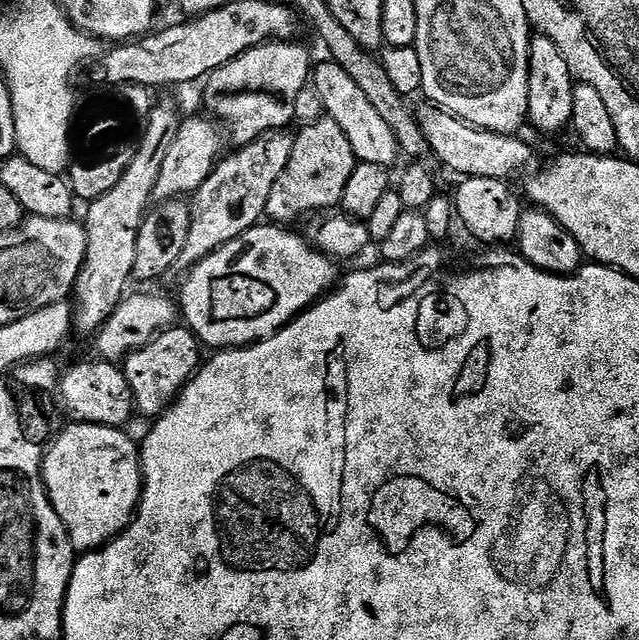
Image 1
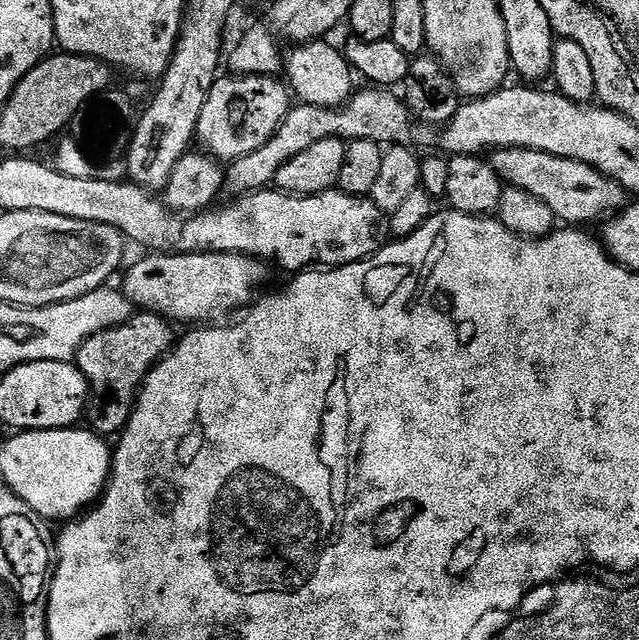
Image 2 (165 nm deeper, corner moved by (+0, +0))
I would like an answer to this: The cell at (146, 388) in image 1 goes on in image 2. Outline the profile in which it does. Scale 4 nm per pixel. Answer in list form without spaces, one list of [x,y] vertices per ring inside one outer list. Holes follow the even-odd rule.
[[[140,310],[126,322],[102,330],[82,342],[74,363],[88,380],[86,424],[96,435],[112,438],[127,428],[148,371],[172,350],[172,328],[163,316]]]

